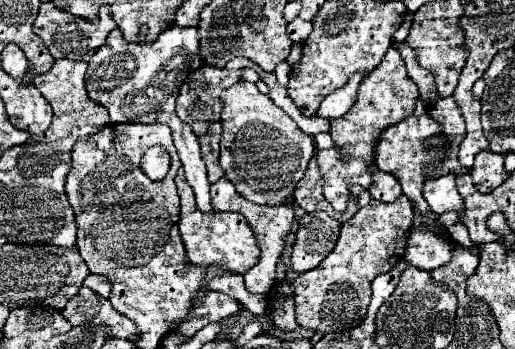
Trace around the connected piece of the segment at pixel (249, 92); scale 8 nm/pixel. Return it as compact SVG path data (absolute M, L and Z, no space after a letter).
M239 81L221 95L225 107L221 113L221 167L237 193L257 205L287 203L313 157L313 139L305 135L295 121L285 115L255 83Z

